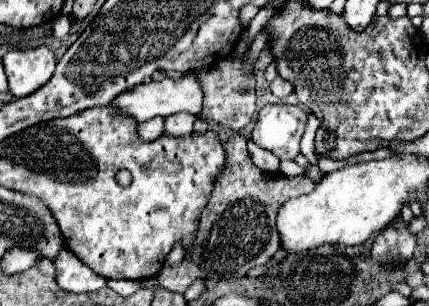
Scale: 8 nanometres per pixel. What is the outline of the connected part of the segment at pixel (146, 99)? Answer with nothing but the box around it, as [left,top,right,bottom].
[109,74,201,122]

